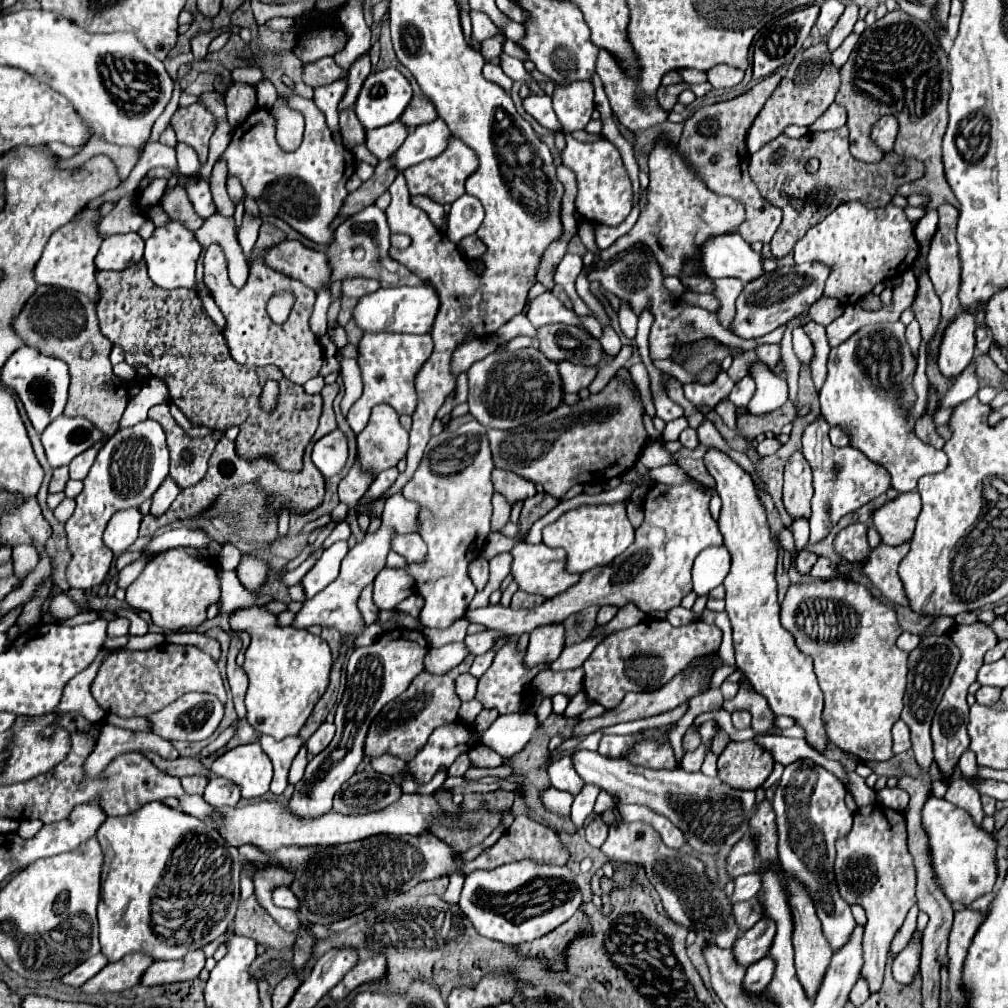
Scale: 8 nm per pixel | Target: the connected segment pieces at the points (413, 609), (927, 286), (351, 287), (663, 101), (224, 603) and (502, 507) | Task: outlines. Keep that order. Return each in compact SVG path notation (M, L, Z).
M413 593L411 596L403 600L400 604L396 606L396 610L399 612L404 612L412 617L418 618L421 608L423 607L422 601L419 601L420 596Z
M921 275L917 295L915 295L911 309L915 311L915 319L921 325L923 341L929 343L931 337L935 335L935 331L937 331L939 321L941 321L941 303L939 303L939 297L933 291L933 283L931 283L929 275Z
M349 279L343 281L343 295L347 297L363 297L371 291L377 291L379 283L373 279Z
M681 83L681 85L671 85L671 87L659 87L657 89L657 103L659 103L659 107L663 109L663 111L667 111L667 113L671 113L671 109L673 109L673 105L677 103L677 97L679 97L679 93L681 93L686 88L690 88L691 86L686 83Z
M219 567L219 573L221 573L221 607L219 611L221 613L231 613L235 609L241 609L241 607L251 607L251 605L265 605L275 598L271 594L257 597L253 593L249 593L245 587L241 587L237 575L233 571L223 571Z
M493 491L492 506L491 530L499 532L509 522L511 505L507 505L507 499L501 493Z

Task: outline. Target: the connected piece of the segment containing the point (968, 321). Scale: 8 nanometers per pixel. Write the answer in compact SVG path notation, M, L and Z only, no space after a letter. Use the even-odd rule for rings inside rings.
M959 313L957 319L945 329L939 347L939 371L943 377L953 379L973 361L975 351L975 317L971 313Z

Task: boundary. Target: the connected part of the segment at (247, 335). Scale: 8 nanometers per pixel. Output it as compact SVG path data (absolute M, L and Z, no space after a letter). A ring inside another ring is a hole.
M271 223L261 225L259 239L249 257L249 277L241 289L237 289L227 277L227 259L223 255L223 249L219 245L211 245L203 261L203 281L227 319L227 327L223 335L227 339L231 357L237 363L247 363L247 365L275 365L283 371L287 379L291 379L297 385L303 385L305 381L313 379L319 373L323 363L323 351L321 351L321 345L317 349L317 337L309 329L309 317L315 305L315 291L265 265L267 251L285 239L287 239L285 233L277 229L275 225ZM283 289L291 289L297 295L297 301L291 309L289 319L283 325L275 325L271 317L267 315L265 305L273 293ZM317 359L319 359L319 367L317 367Z

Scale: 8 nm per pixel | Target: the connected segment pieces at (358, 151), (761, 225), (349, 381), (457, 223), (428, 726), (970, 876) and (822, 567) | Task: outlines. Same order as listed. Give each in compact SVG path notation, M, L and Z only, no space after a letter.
M357 145L355 149L353 149L353 157L357 159L357 161L365 161L365 163L369 163L369 165L377 165L379 161L375 159L375 155L371 155L371 151L365 147L365 145Z
M785 71L771 73L769 77L759 81L753 89L749 89L747 93L743 93L731 101L705 105L699 111L695 111L693 117L685 121L685 129L683 129L683 135L677 145L679 151L691 161L691 167L699 171L699 175L703 177L703 181L707 183L707 187L713 193L729 195L733 199L739 199L745 205L747 219L739 227L739 233L747 243L755 243L755 241L769 243L781 223L781 209L767 203L749 177L749 171L747 171L749 151L745 145L745 137L747 137L747 131L753 125L755 117L763 109L765 101L773 95L775 87L783 79L783 73Z
M341 359L341 377L343 377L343 385L345 385L345 395L341 401L341 413L347 415L345 411L363 393L363 379L361 379L361 369L359 369L357 359Z
M473 195L459 197L451 205L447 237L453 243L459 243L463 237L467 237L479 229L479 225L483 223L483 215L485 215L485 211L477 197L473 197Z
M470 654L461 665L453 667L451 671L447 671L443 675L433 675L427 671L419 673L413 679L413 683L409 685L409 689L403 695L399 695L397 699L393 699L391 703L387 703L381 709L381 713L375 717L375 721L371 723L367 741L365 741L365 753L371 757L391 753L403 761L413 759L417 755L417 751L427 743L427 739L435 727L449 725L457 719L461 699L455 693L455 677L468 672L473 661L474 656Z
M931 795L923 807L923 827L929 835L931 863L937 875L937 883L949 897L949 901L969 905L981 895L993 891L993 885L997 881L997 841L991 833L985 833L981 825L975 825L973 817L967 811Z
M819 557L819 561L815 563L815 567L811 569L811 575L817 579L835 579L841 573L837 571L837 565L833 565L827 557Z

